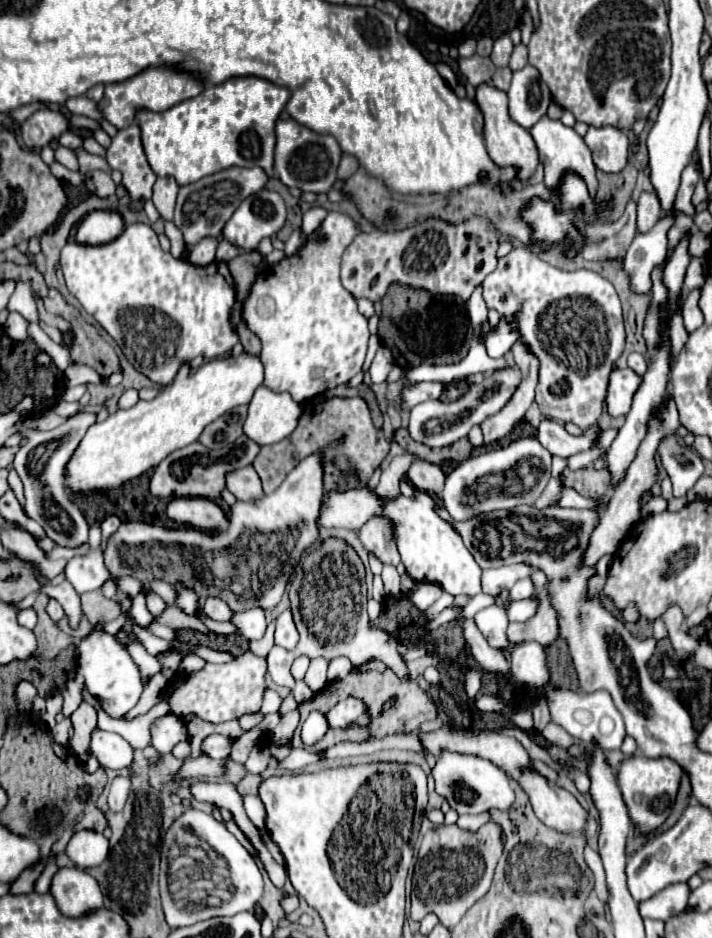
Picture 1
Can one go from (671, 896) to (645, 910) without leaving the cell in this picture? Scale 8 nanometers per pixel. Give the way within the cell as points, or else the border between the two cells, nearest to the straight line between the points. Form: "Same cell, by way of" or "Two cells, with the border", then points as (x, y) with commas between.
Same cell, by way of (659, 908)

